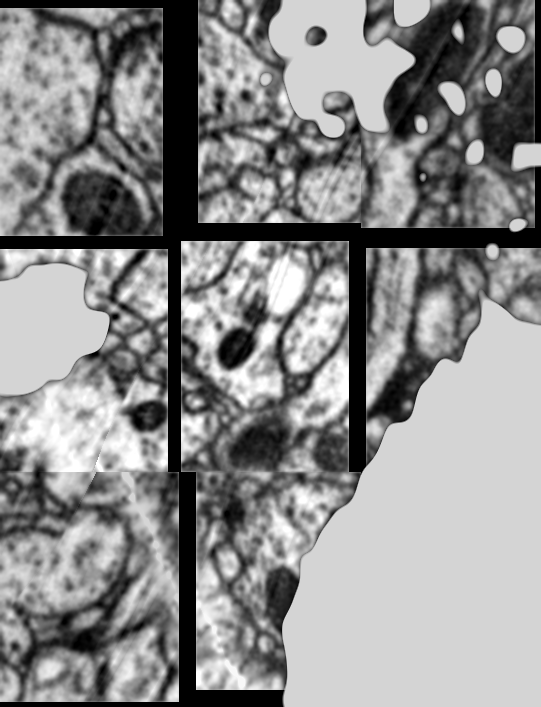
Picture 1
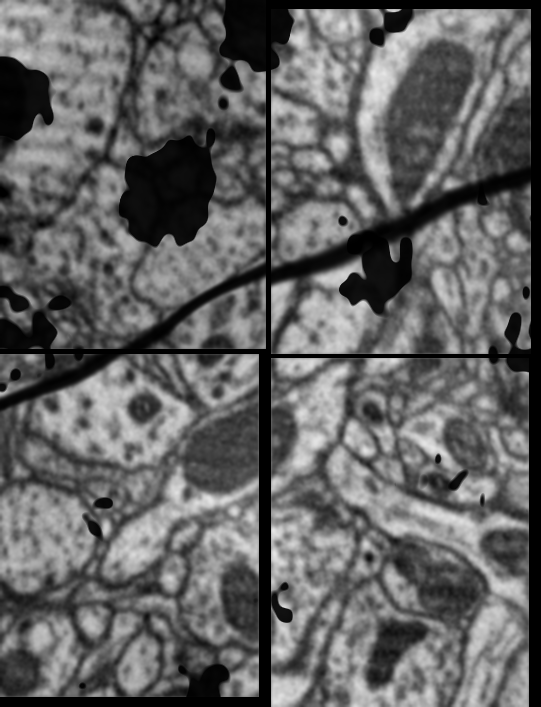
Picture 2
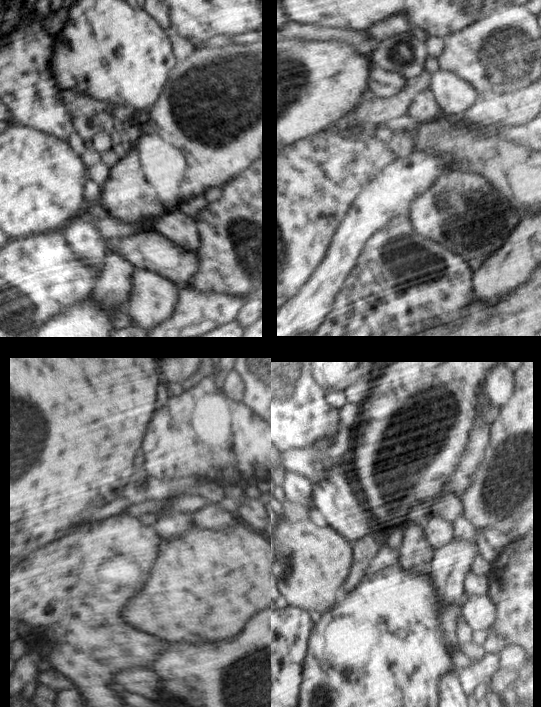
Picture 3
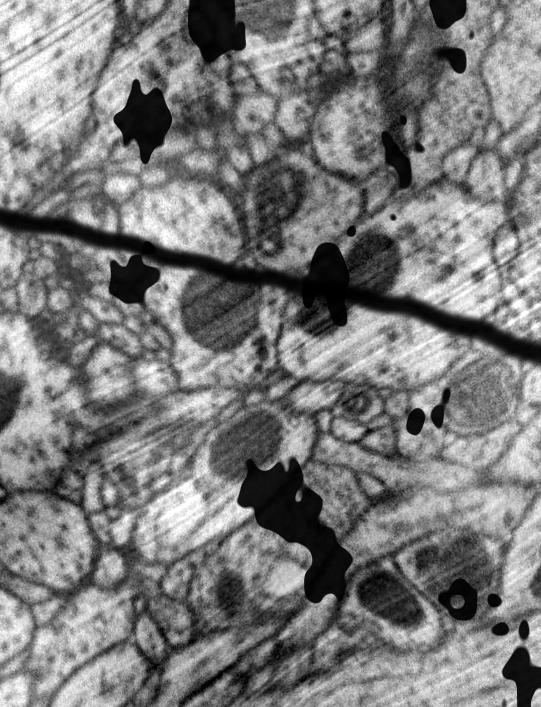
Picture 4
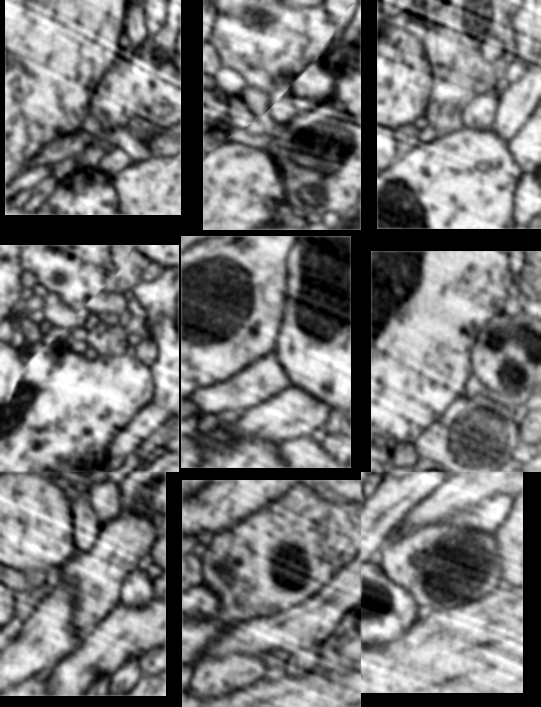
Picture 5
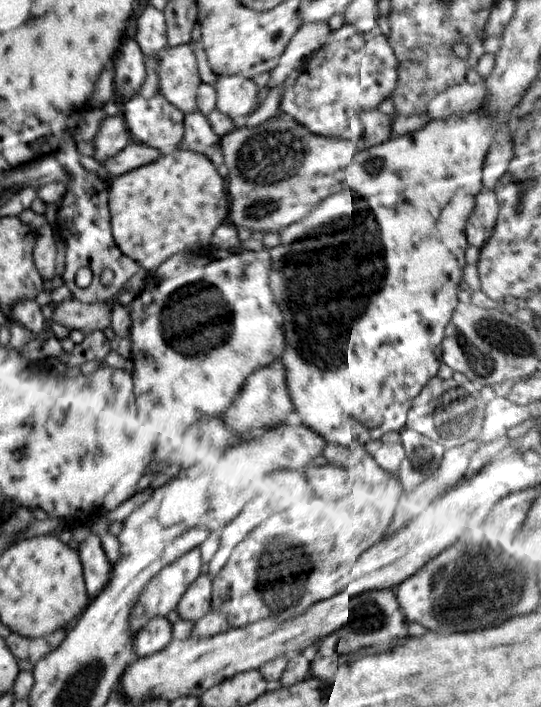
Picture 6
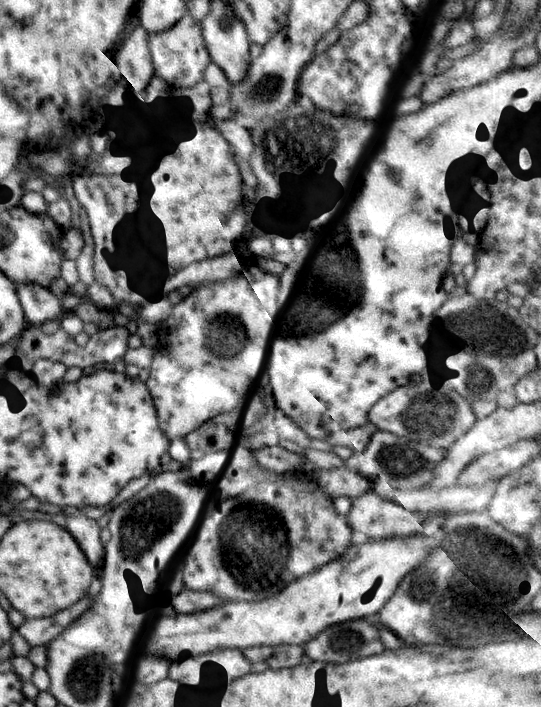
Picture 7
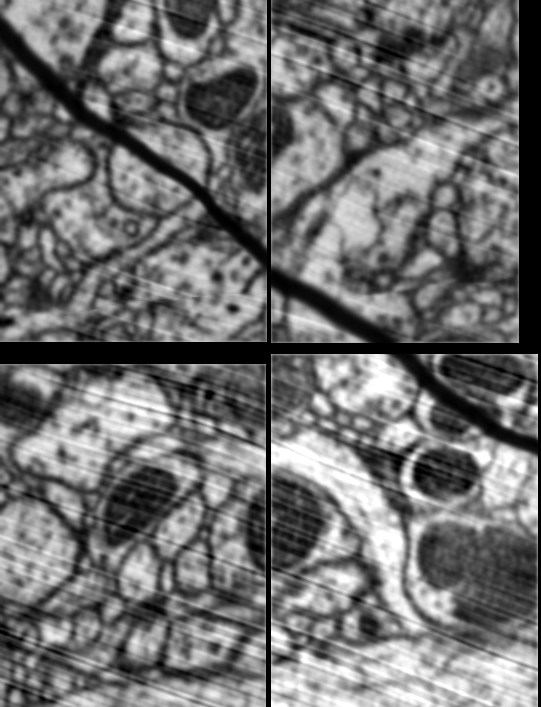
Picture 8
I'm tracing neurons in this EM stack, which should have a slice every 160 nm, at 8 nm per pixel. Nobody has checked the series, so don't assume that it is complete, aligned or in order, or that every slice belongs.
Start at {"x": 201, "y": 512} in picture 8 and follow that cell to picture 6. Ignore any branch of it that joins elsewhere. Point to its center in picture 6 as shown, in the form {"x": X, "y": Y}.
{"x": 164, "y": 593}

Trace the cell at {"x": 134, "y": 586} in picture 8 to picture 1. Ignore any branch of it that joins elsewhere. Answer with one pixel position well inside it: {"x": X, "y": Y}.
{"x": 203, "y": 684}

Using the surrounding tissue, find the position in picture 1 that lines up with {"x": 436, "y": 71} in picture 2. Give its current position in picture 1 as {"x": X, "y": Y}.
{"x": 442, "y": 24}

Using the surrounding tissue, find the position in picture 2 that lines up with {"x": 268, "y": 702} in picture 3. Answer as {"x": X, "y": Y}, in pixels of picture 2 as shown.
{"x": 228, "y": 331}

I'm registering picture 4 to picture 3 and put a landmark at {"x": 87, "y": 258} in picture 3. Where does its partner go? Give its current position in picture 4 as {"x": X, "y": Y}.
{"x": 112, "y": 620}

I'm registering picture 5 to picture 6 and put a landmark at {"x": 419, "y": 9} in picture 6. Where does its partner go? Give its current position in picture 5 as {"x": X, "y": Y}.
{"x": 450, "y": 10}

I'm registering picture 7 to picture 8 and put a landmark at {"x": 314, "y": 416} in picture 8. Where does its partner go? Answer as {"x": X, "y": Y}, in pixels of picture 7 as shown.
{"x": 284, "y": 437}

